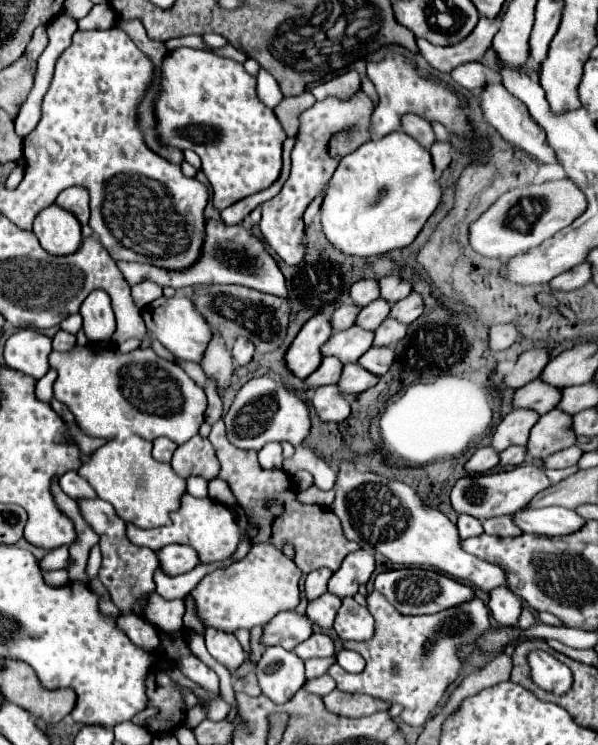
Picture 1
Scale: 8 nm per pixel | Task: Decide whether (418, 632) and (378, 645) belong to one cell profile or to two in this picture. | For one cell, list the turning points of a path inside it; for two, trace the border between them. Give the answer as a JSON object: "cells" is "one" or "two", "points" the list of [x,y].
{"cells":"one","points":[[394,627]]}

